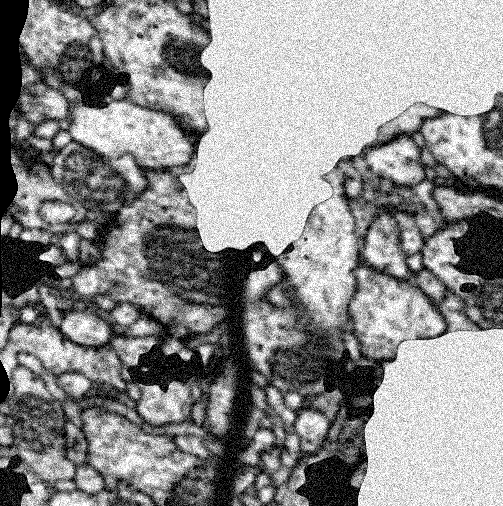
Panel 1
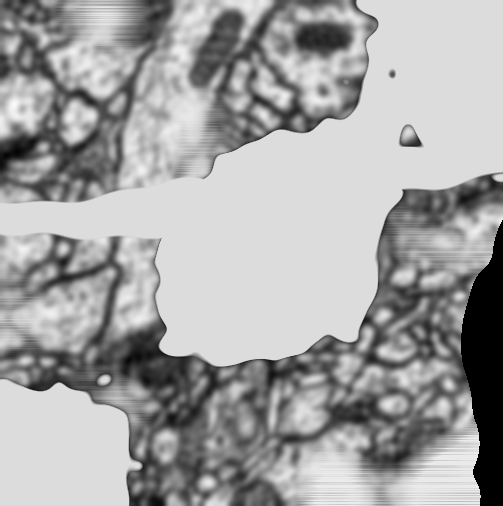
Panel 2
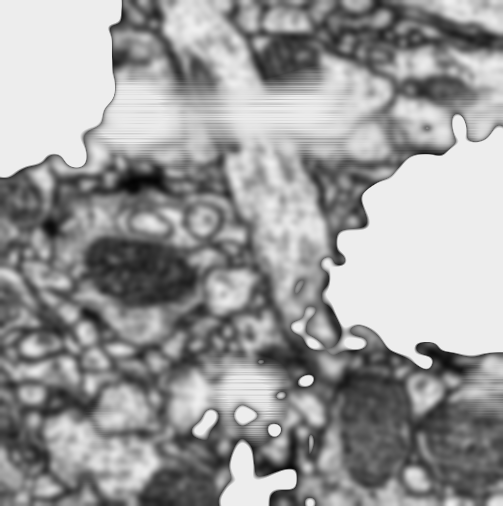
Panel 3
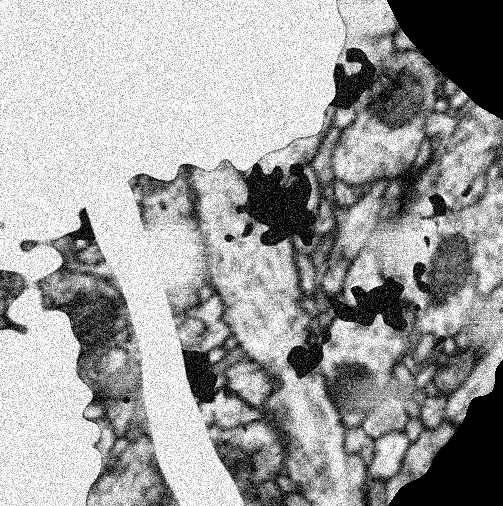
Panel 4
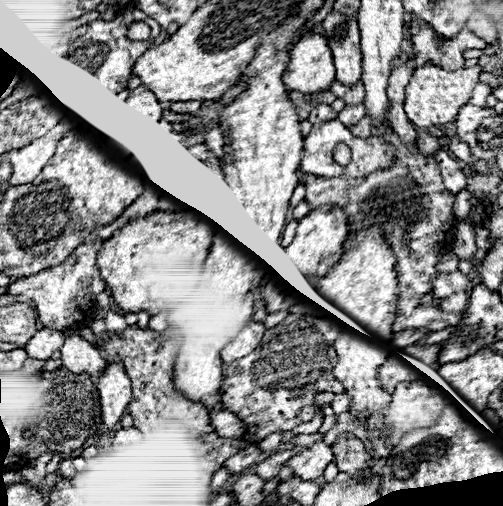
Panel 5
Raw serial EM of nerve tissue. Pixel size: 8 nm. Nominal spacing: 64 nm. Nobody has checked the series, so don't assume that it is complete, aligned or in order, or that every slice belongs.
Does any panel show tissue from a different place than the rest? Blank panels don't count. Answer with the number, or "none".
none

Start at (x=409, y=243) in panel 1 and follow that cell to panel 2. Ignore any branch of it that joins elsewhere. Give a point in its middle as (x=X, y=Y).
(x=74, y=193)

